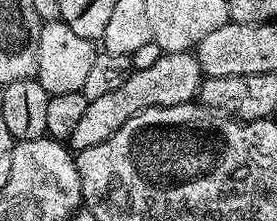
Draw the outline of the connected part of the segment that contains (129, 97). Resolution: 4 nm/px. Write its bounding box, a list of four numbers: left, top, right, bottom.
[66,51,202,153]

